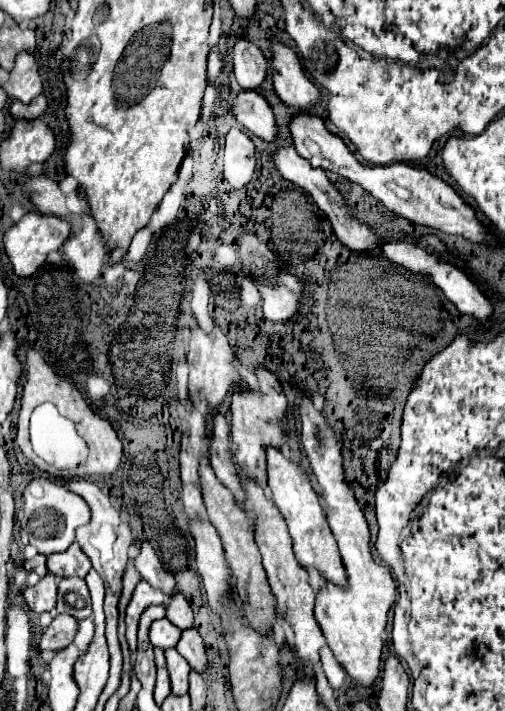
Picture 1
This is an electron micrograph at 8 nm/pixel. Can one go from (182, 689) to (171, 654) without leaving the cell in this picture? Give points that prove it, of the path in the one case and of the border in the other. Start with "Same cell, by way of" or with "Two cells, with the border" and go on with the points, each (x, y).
Same cell, by way of (174, 672)

